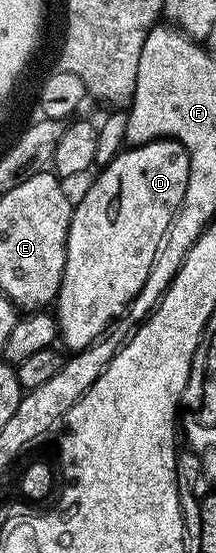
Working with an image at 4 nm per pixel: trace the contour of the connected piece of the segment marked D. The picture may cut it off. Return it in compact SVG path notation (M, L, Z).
M168 138L134 144L120 151L112 162L97 173L93 185L82 194L81 201L76 201L73 210L67 234L67 258L55 301L57 335L70 353L82 352L87 345L98 340L110 324L127 310L131 298L139 294L143 282L147 282L147 274L151 274L151 262L155 262L157 250L169 232L169 225L185 201L189 181L189 152L184 144Z

